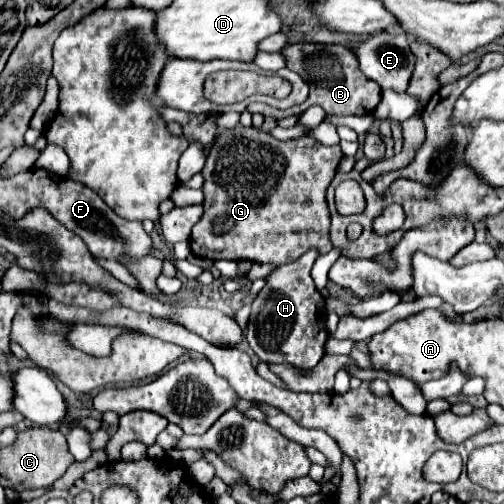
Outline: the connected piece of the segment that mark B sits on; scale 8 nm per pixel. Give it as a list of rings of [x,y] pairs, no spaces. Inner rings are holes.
[[[298,43],[282,49],[286,57],[286,67],[302,75],[302,79],[310,87],[310,95],[304,103],[304,109],[310,105],[320,105],[328,115],[368,115],[380,103],[380,87],[372,83],[358,67],[356,55],[342,45],[320,45],[320,43]],[[332,55],[340,69],[332,67],[328,61]]]

